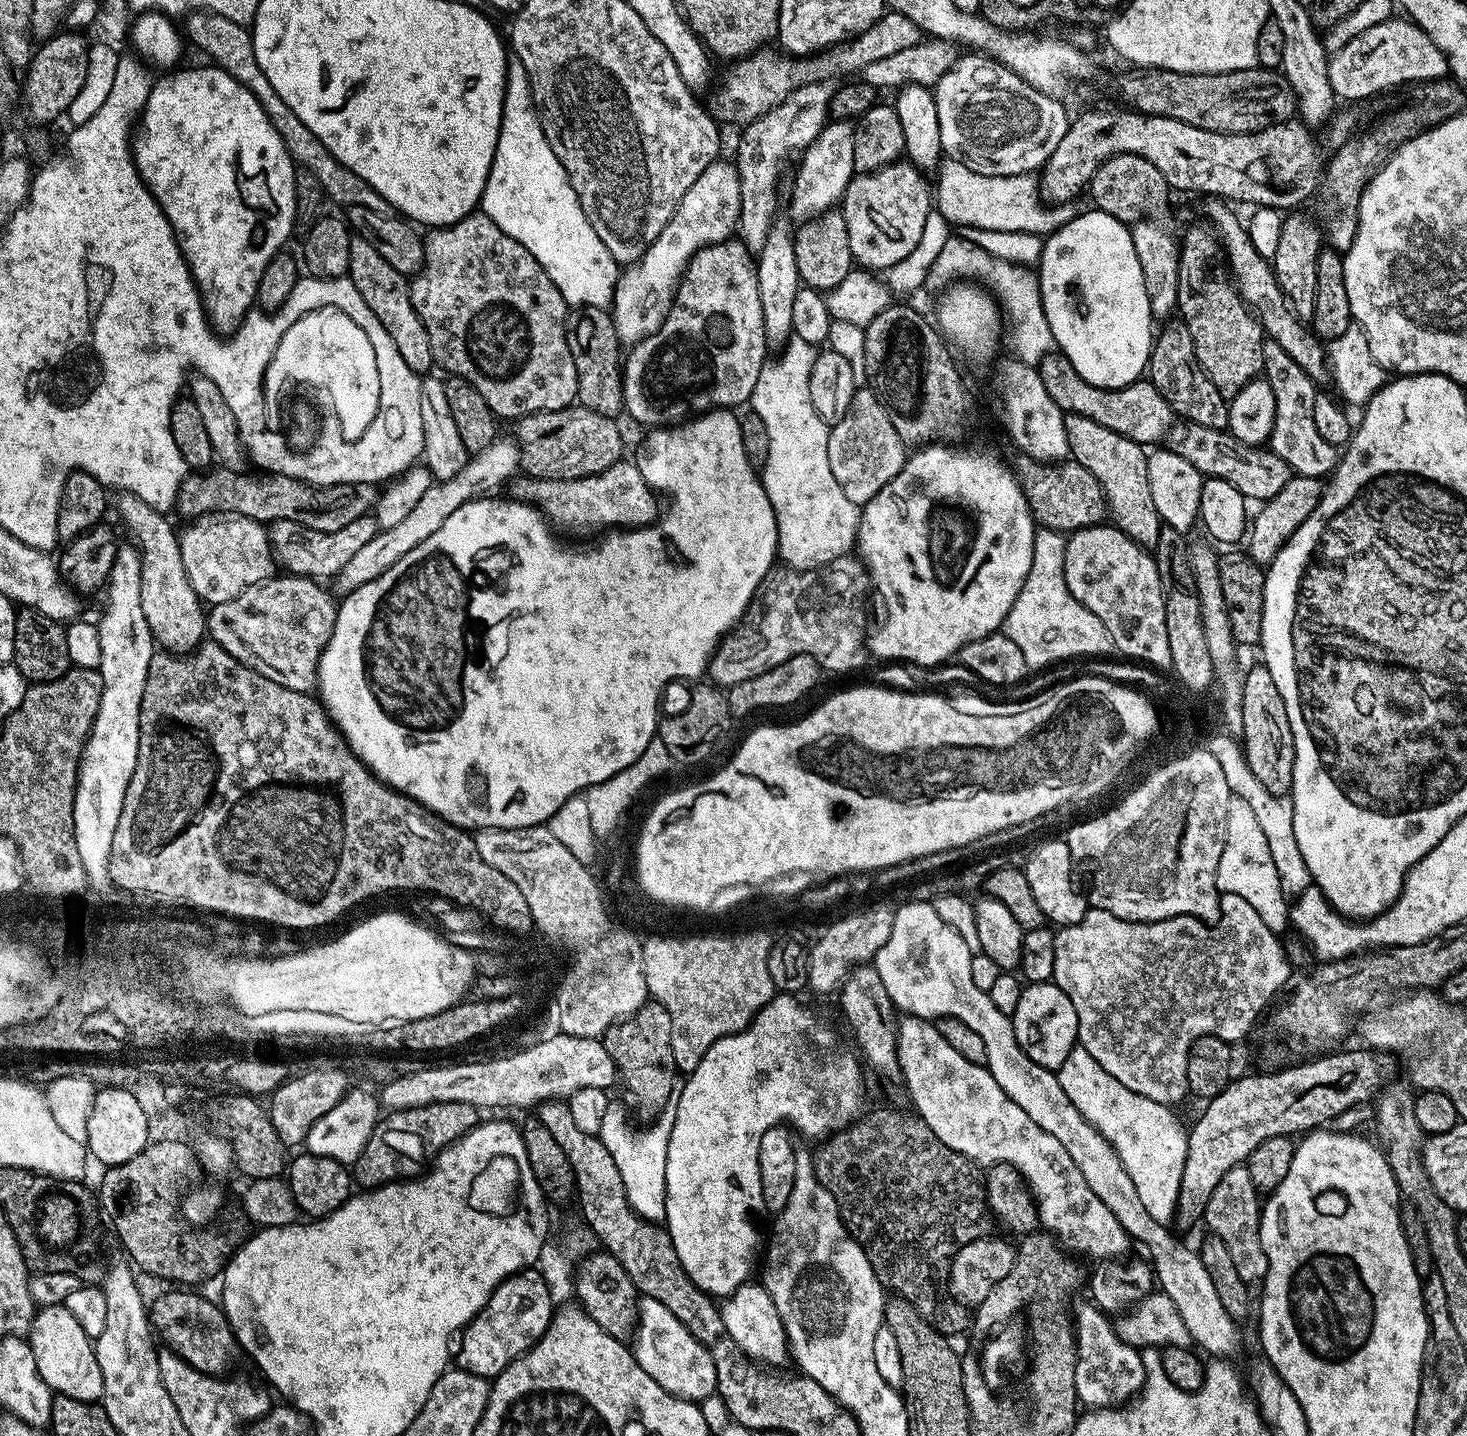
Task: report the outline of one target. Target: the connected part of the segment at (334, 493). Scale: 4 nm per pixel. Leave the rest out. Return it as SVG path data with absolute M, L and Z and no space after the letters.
M213 466L207 470L196 470L185 475L180 493L176 495L175 511L181 512L188 518L199 518L213 514L227 514L230 516L245 516L251 520L257 520L260 524L271 526L275 520L289 520L305 524L307 528L333 532L342 530L342 526L354 522L354 518L369 515L375 509L378 495L377 485L374 484L321 484L313 486L305 480L295 480L289 476L277 476L275 474L256 474L251 476L248 470L236 471L223 466Z

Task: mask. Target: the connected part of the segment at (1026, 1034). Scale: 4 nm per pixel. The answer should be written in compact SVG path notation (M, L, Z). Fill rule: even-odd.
M1053 982L1028 984L1022 998L1018 998L1018 1010L1011 1018L1022 1050L1026 1050L1026 1054L1038 1062L1038 1066L1059 1070L1070 1050L1077 1047L1078 1014L1074 1010L1074 1002L1070 1002L1067 993Z

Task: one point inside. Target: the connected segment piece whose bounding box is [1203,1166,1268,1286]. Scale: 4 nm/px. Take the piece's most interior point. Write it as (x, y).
(1233, 1213)

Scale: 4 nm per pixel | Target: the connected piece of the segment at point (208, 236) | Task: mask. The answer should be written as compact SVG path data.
M207 66L208 68L184 68L177 67L169 71L160 81L155 81L150 90L150 98L144 103L144 110L138 117L138 127L130 141L132 146L132 160L136 163L138 174L143 178L144 185L152 192L152 197L162 206L166 218L176 235L178 246L182 250L184 260L188 263L188 269L196 287L200 290L200 301L204 304L204 313L208 315L208 322L220 334L231 334L240 327L245 316L253 311L256 304L256 291L258 282L262 278L262 270L266 270L266 262L274 258L274 254L285 247L288 235L292 232L292 224L297 223L296 214L296 169L292 156L286 150L278 130L266 118L258 98L242 86L230 74L226 74L221 68Z

